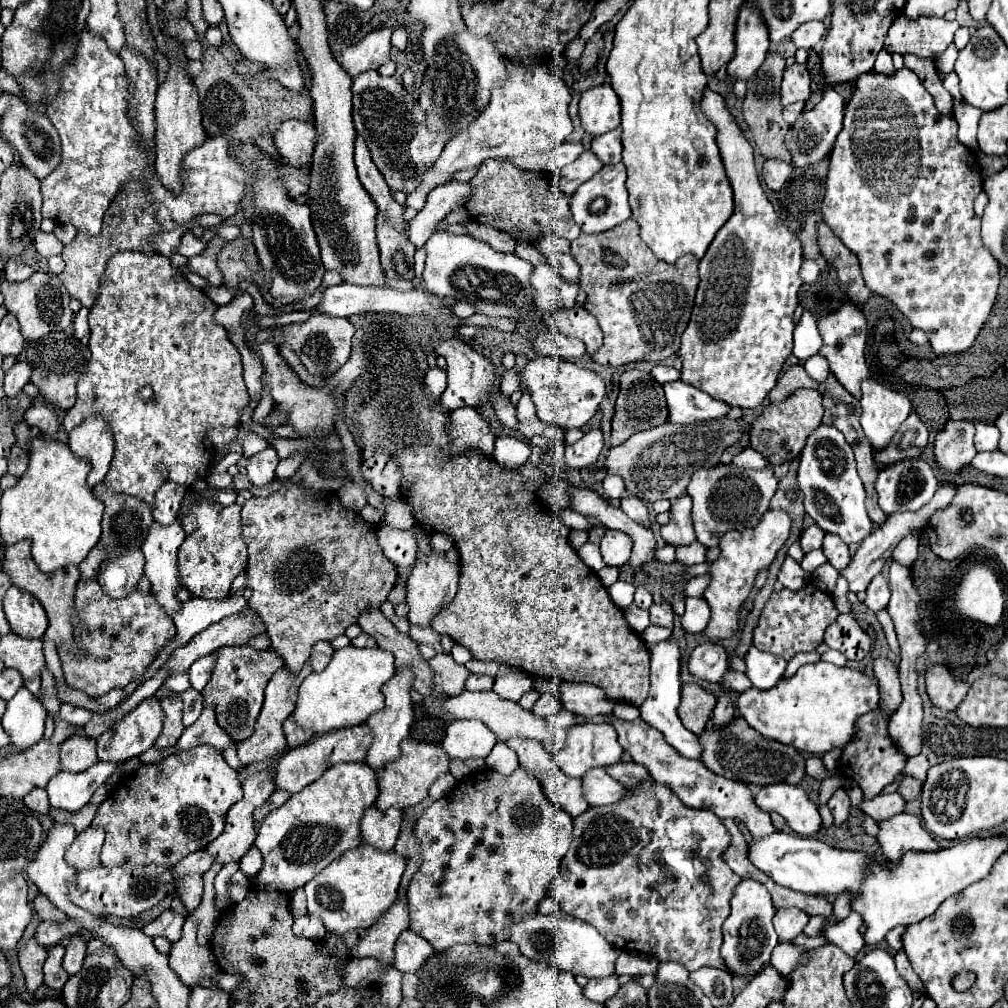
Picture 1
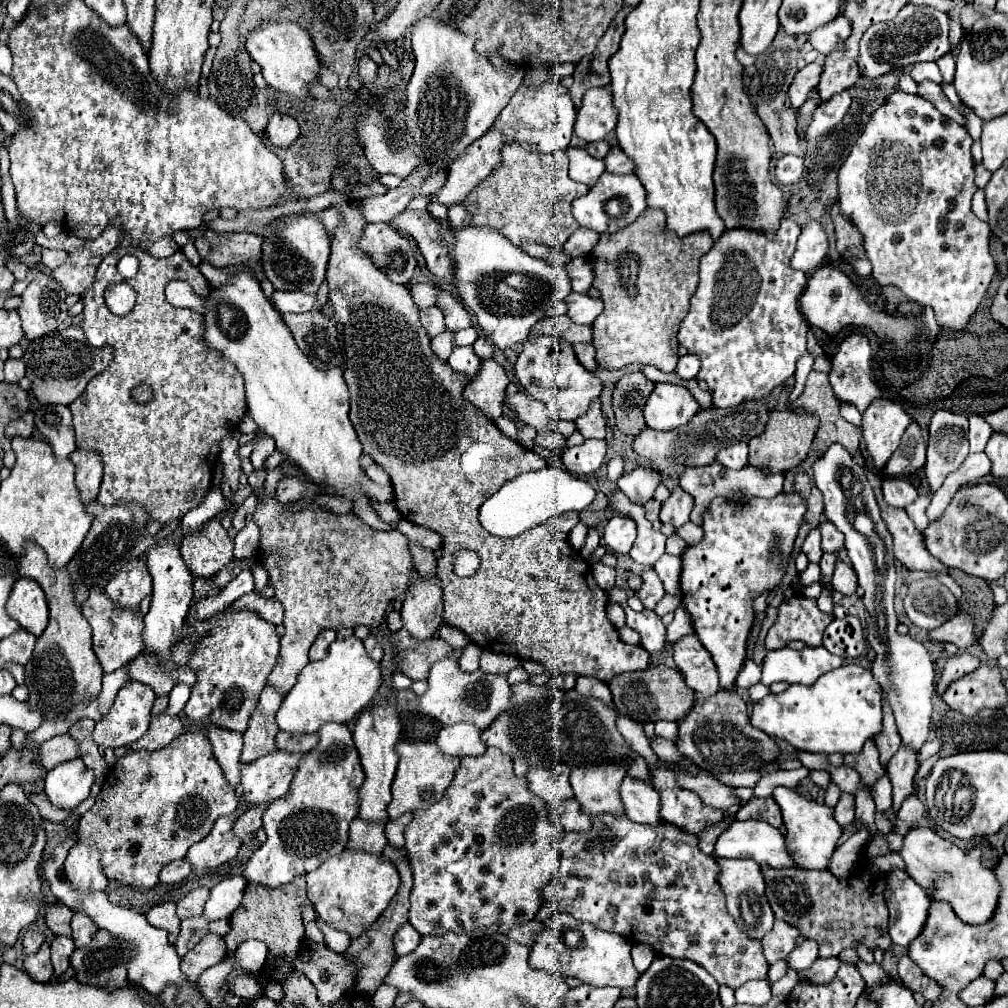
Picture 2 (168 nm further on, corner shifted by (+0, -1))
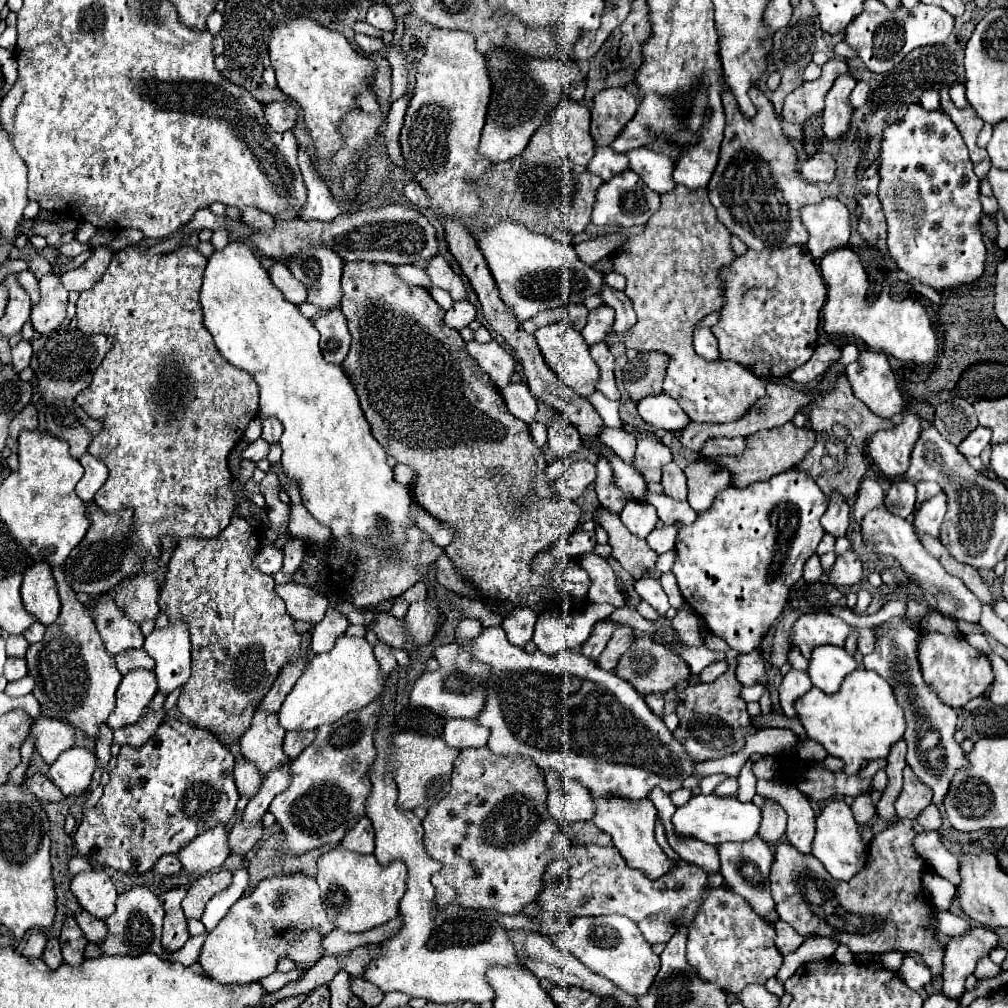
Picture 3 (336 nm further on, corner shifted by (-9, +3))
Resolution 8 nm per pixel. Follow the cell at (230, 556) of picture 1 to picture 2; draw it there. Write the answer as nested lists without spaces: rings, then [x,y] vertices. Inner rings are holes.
[[[221,516],[209,520],[201,530],[183,538],[179,548],[185,564],[195,576],[213,576],[233,558],[233,540],[221,526]]]

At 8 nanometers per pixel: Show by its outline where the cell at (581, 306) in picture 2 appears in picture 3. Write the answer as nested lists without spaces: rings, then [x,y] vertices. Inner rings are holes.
[[[604,304],[604,306],[598,306],[598,308],[590,310],[588,312],[588,322],[582,330],[582,336],[584,336],[586,344],[602,342],[612,324],[614,324],[614,308]]]

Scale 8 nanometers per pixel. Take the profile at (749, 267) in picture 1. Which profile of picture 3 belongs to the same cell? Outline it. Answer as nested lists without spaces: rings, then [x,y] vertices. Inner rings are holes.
[[[804,246],[790,248],[764,248],[760,252],[746,250],[746,254],[736,256],[732,264],[718,270],[722,280],[722,308],[720,320],[710,330],[720,346],[720,360],[734,360],[748,368],[758,378],[780,380],[790,376],[798,366],[806,364],[816,348],[820,310],[826,300],[826,284]]]

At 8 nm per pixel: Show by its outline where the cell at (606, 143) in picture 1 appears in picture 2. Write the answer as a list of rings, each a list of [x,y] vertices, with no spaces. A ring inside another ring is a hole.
[[[613,146],[609,150],[609,154],[605,156],[605,166],[615,174],[633,174],[633,162],[629,160],[629,156],[625,156],[625,152],[621,152],[619,146]]]

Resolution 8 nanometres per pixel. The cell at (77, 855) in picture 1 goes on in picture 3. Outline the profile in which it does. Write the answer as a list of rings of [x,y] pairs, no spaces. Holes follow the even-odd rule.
[[[92,868],[88,872],[80,872],[72,878],[70,890],[80,906],[94,918],[106,920],[106,916],[114,914],[114,902],[118,894],[112,878],[104,870]]]

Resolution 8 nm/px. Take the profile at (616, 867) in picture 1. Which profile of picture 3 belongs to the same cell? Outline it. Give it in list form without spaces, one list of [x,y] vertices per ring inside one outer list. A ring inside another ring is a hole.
[[[576,844],[572,846],[566,858],[556,860],[548,866],[544,874],[544,890],[538,898],[540,914],[536,916],[536,922],[540,922],[544,934],[554,936],[552,926],[564,928],[566,920],[576,916],[622,914],[632,922],[640,922],[650,914],[662,912],[662,914],[670,914],[674,918],[674,924],[678,924],[680,928],[688,926],[688,962],[698,970],[702,980],[710,980],[714,984],[720,984],[722,990],[738,994],[748,984],[764,984],[770,976],[774,976],[784,960],[774,944],[774,928],[762,918],[754,916],[754,912],[750,912],[750,906],[746,906],[746,902],[740,896],[734,896],[726,886],[718,886],[718,888],[708,886],[708,874],[704,868],[690,864],[686,860],[674,860],[672,864],[674,864],[672,870],[666,872],[662,878],[650,880],[644,876],[642,870],[630,868],[616,848],[610,846],[604,848],[596,844]]]

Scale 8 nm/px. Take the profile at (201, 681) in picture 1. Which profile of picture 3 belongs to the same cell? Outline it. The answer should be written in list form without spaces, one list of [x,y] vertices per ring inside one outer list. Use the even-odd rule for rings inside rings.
[[[174,620],[164,628],[154,628],[150,636],[146,636],[144,650],[156,662],[156,678],[158,688],[166,694],[186,684],[190,678],[190,634],[188,624],[184,620]]]

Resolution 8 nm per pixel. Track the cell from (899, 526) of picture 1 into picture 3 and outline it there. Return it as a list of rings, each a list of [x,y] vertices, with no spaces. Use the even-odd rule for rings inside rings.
[[[848,550],[836,558],[830,580],[834,586],[848,586],[850,588],[860,582],[862,570],[864,570],[864,564],[862,564],[860,556],[854,550]]]

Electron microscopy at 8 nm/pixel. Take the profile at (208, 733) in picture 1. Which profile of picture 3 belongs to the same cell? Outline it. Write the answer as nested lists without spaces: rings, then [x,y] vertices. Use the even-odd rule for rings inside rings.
[[[238,758],[236,760],[236,768],[234,768],[234,780],[236,780],[236,786],[238,786],[238,792],[240,796],[254,796],[254,792],[258,790],[258,784],[262,782],[262,774],[258,772],[258,768],[246,760],[246,758]]]

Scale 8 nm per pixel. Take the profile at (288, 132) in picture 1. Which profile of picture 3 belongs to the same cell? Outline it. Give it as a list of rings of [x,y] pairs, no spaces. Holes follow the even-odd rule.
[[[274,102],[264,106],[264,116],[274,132],[288,132],[296,126],[298,112],[290,102]]]

